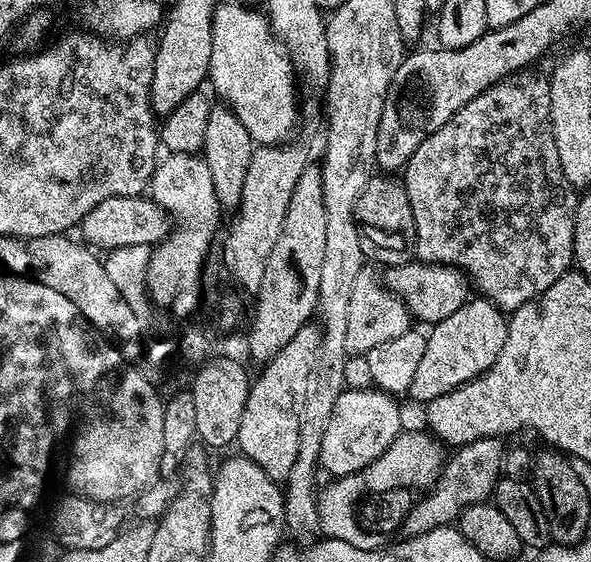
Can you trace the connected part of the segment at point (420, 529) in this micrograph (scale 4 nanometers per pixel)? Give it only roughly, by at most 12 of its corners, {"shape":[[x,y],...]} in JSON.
{"shape":[[502,438],[446,456],[435,486],[403,520],[408,536],[451,525],[499,483]]}

